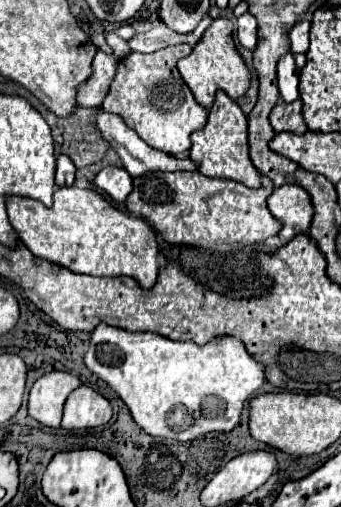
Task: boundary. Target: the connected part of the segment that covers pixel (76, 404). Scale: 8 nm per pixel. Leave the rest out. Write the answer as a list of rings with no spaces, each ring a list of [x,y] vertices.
[[[81,385],[65,401],[61,427],[67,431],[91,429],[109,423],[109,419],[111,419],[111,403],[91,387]]]

